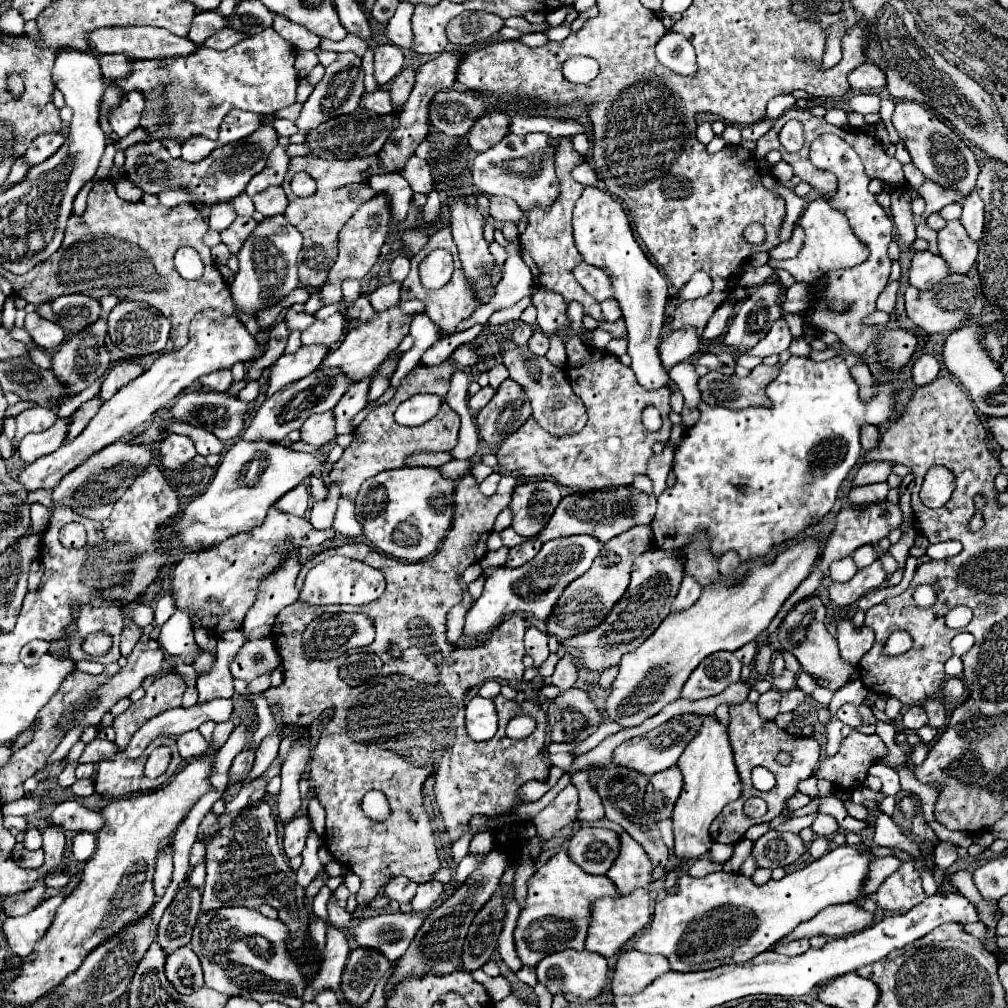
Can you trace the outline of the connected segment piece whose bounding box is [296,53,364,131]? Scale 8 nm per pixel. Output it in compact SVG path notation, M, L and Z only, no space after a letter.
M342 53L342 57L338 61L334 61L330 67L326 67L322 81L314 87L312 95L304 103L300 117L296 119L296 125L300 131L310 131L328 119L334 119L338 115L348 115L358 109L360 97L364 93L364 83L362 83L364 71L360 71L360 63L362 63L360 57L356 57L354 53Z

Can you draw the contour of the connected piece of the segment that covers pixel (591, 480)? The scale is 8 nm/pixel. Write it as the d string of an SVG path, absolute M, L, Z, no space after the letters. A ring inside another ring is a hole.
M534 289L532 303L538 309L538 325L550 335L556 329L566 329L566 375L574 393L582 399L588 411L586 427L576 435L552 437L544 433L542 427L530 417L512 437L504 439L496 451L500 473L514 477L542 477L548 475L556 479L556 483L566 487L576 487L584 491L604 491L616 487L632 485L636 475L644 475L648 461L652 457L654 443L668 443L672 423L668 419L670 413L670 389L660 387L656 391L646 391L636 383L632 369L622 365L618 357L608 351L598 351L586 347L578 335L570 329L570 321L566 315L566 303L552 291ZM646 405L658 405L662 413L662 427L656 433L650 433L642 427L640 413Z

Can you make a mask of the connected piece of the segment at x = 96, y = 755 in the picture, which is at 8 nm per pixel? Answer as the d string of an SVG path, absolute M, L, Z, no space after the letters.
M94 739L86 745L80 761L84 763L100 763L104 759L112 759L116 753L120 753L118 745L114 745L114 741L106 741L106 739Z

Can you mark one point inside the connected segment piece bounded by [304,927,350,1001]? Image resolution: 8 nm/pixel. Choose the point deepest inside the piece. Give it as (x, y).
(337, 949)

